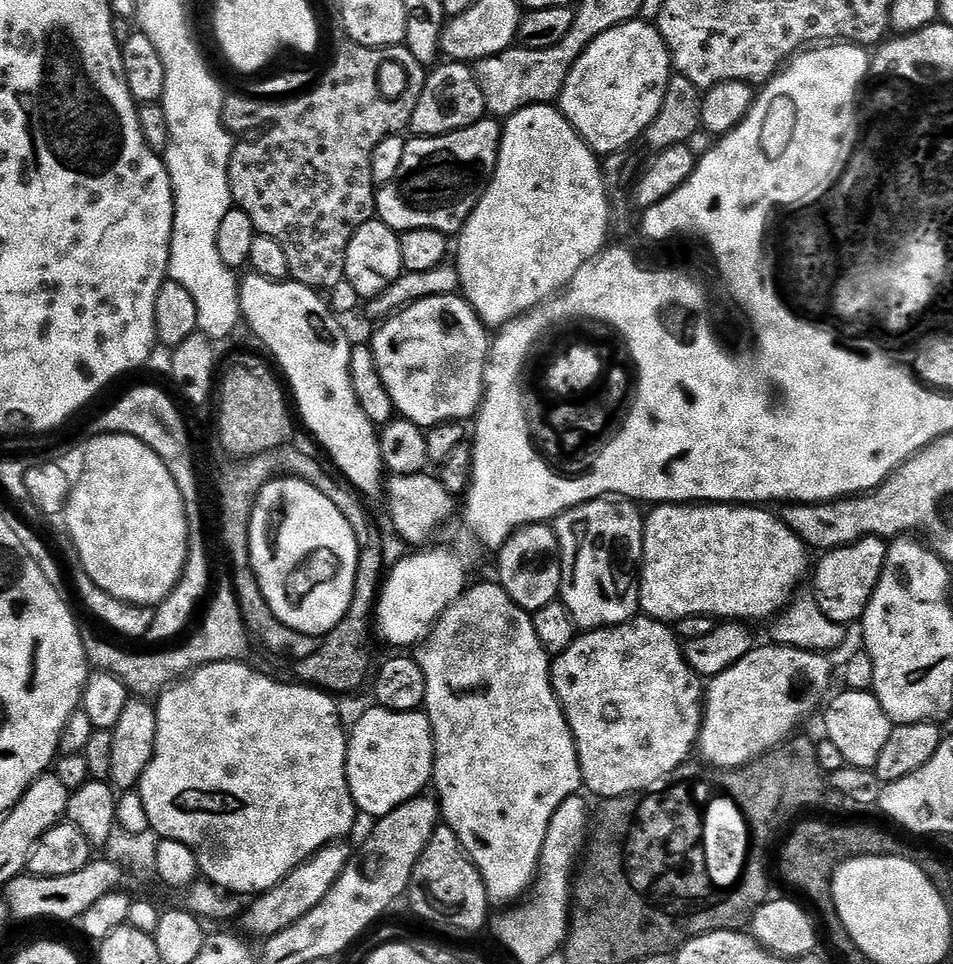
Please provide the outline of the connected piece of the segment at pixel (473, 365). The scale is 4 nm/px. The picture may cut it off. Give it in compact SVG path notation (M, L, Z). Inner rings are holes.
M463 295L431 296L419 300L387 317L381 324L384 325L370 339L370 347L378 374L382 374L382 382L386 382L386 390L390 390L390 398L403 419L427 430L447 420L464 422L479 413L490 355L489 329Z

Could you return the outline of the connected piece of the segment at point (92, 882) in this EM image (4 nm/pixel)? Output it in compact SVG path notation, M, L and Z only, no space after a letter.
M105 858L93 859L78 874L66 874L58 878L21 874L16 876L10 885L14 916L20 920L74 920L79 921L87 914L94 902L117 891L120 885L121 865Z

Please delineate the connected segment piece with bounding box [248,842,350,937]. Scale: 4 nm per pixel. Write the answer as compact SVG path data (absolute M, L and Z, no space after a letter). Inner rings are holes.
M337 842L317 852L312 859L304 864L299 864L290 875L284 879L277 888L271 888L269 892L257 895L251 901L252 910L248 914L248 920L256 932L264 932L265 937L273 936L276 932L286 930L298 918L310 914L314 906L321 904L326 894L338 882L338 878L344 872L344 868L350 863L347 843Z

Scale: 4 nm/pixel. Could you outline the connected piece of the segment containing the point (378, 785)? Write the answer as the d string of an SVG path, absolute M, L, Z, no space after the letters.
M372 706L369 712L364 712L356 720L356 725L351 725L350 735L348 736L348 765L346 766L346 774L348 775L348 785L350 786L350 794L354 798L357 809L361 813L364 812L371 818L379 818L390 814L398 806L402 806L408 800L415 800L417 796L425 791L424 787L429 787L432 779L432 771L434 770L434 762L436 761L436 743L434 742L434 734L430 726L430 718L428 713L423 710L414 712L391 712L389 708L382 708L379 706Z

